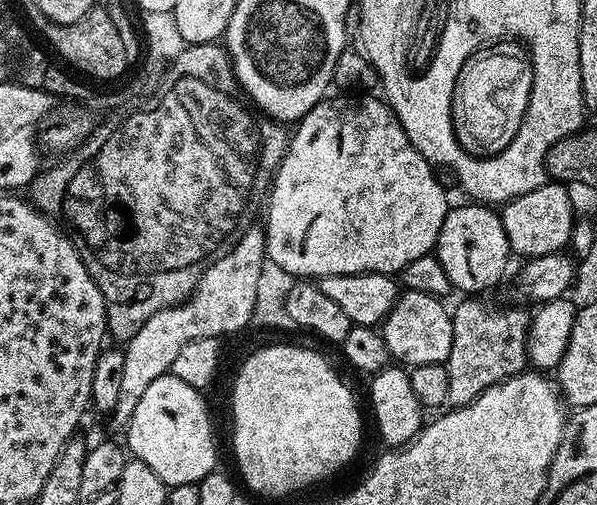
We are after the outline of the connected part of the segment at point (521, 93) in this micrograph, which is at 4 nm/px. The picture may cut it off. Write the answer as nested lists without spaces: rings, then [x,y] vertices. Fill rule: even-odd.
[[[488,48],[483,52],[471,54],[462,64],[456,77],[454,92],[452,93],[452,127],[458,144],[467,154],[475,158],[493,158],[502,148],[514,140],[518,128],[524,119],[524,113],[530,100],[532,91],[532,64],[523,53],[507,54],[504,50]]]

